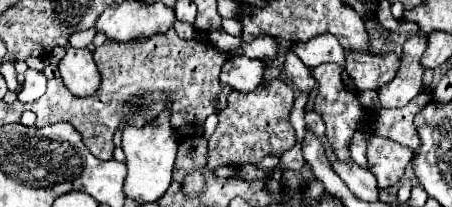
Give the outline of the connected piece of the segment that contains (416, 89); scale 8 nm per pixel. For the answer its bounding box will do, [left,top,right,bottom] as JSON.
[379,36,427,108]

